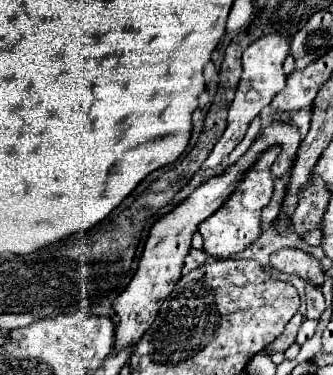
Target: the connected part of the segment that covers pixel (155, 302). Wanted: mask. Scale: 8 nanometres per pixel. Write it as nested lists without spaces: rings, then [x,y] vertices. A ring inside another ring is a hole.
[[[274,122],[272,126],[268,126],[264,130],[264,136],[260,136],[260,138],[256,138],[253,141],[248,151],[236,164],[228,166],[222,174],[218,174],[218,176],[210,178],[208,182],[204,182],[202,186],[198,186],[182,204],[178,204],[170,214],[162,216],[150,228],[150,234],[148,234],[148,240],[144,244],[144,252],[140,256],[140,264],[136,268],[136,274],[130,280],[130,284],[126,286],[126,290],[122,290],[122,294],[112,304],[114,312],[120,318],[120,322],[116,324],[116,342],[114,342],[114,348],[134,348],[136,342],[146,332],[146,328],[150,328],[150,324],[154,322],[154,318],[160,312],[162,302],[174,290],[176,282],[182,276],[180,270],[182,270],[182,264],[184,264],[184,256],[190,250],[190,240],[192,240],[192,234],[196,232],[198,224],[202,220],[206,220],[210,214],[214,214],[222,206],[222,202],[234,192],[236,184],[242,180],[242,176],[248,171],[248,168],[252,167],[256,158],[268,146],[280,144],[282,152],[280,152],[280,156],[274,162],[274,176],[282,178],[282,176],[286,176],[292,170],[292,166],[296,162],[296,152],[298,152],[300,142],[302,142],[302,136],[300,136],[300,132],[296,128],[292,128],[292,126],[284,124],[284,122]]]

